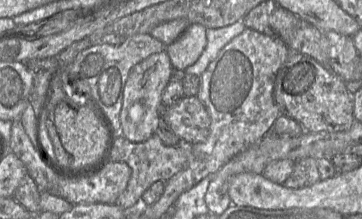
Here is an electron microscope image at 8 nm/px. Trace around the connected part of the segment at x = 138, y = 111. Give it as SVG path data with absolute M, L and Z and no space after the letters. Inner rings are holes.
M165 50L150 55L130 70L124 86L120 111L121 135L130 142L142 143L153 136L157 126L159 106L162 103L162 93L171 80L172 71L171 60Z

